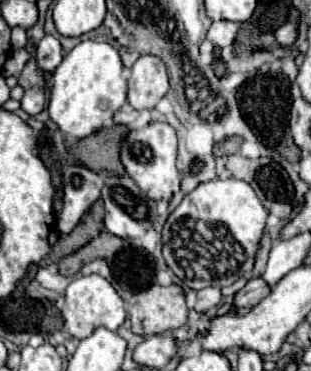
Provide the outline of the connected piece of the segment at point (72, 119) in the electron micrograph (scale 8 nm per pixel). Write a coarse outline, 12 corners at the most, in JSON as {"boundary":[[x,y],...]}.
{"boundary":[[83,40],[53,72],[49,114],[69,142],[127,102],[119,52]]}

